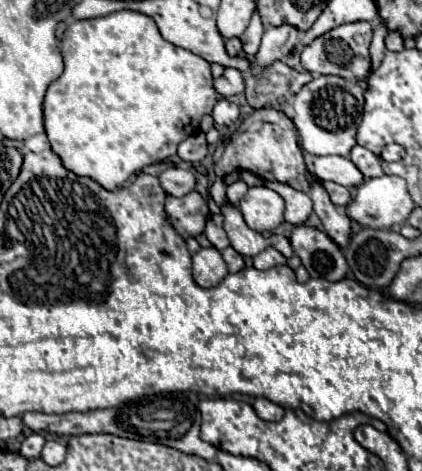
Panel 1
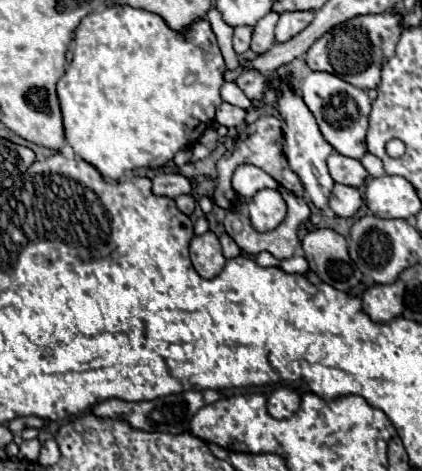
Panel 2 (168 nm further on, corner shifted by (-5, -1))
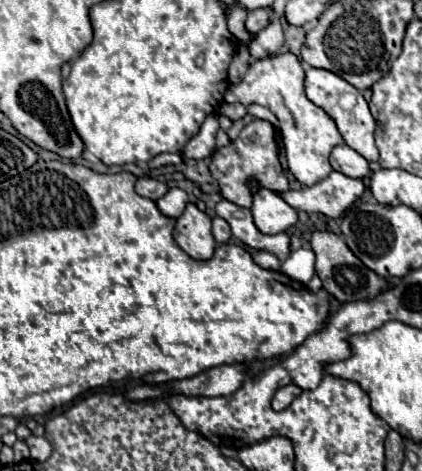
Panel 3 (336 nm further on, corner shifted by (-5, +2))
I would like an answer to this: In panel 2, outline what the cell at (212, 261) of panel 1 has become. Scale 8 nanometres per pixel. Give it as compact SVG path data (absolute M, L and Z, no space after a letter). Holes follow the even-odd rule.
M207 232L203 236L195 236L189 246L193 268L199 272L201 278L215 278L225 268L225 256L221 252L219 238L213 232Z

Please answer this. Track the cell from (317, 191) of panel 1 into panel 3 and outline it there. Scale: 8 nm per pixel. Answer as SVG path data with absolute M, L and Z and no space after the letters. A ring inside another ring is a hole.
M293 53L273 55L267 59L253 61L241 83L229 87L229 91L225 93L225 101L243 103L243 105L257 103L271 109L281 123L283 147L289 171L295 175L299 183L315 185L333 171L333 167L329 165L329 153L335 145L343 143L343 137L337 131L335 121L321 107L317 107L313 101L307 99L303 89L303 79L305 71Z

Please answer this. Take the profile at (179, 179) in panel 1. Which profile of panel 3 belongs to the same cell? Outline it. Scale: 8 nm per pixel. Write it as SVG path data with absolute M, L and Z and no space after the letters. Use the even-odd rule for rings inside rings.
M141 177L135 181L135 189L141 197L147 197L151 201L157 201L159 197L163 197L167 193L167 185L157 181L157 179L151 179L151 177Z

